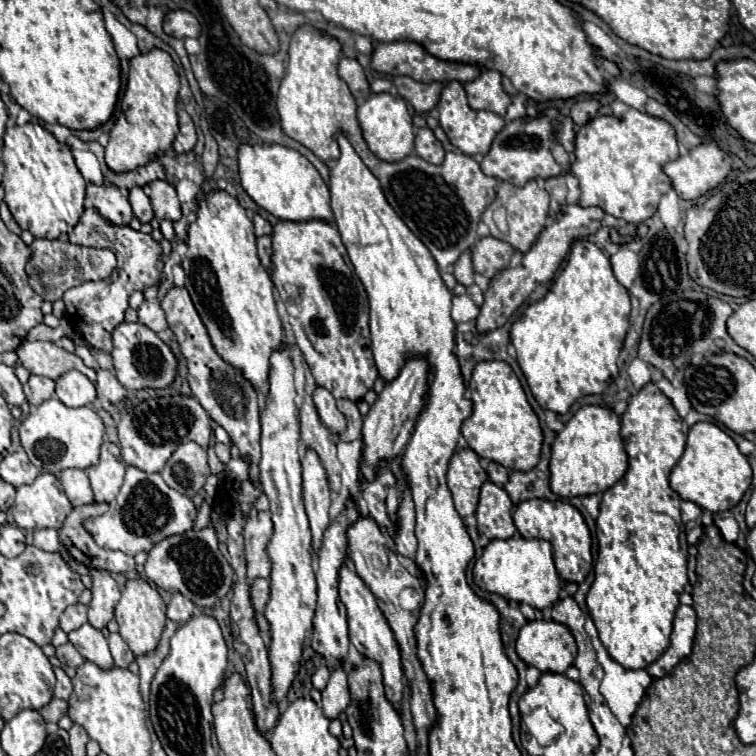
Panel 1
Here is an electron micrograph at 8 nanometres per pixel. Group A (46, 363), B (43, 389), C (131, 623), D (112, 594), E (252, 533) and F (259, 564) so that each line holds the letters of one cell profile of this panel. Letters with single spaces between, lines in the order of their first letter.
A
B
C
D
E F

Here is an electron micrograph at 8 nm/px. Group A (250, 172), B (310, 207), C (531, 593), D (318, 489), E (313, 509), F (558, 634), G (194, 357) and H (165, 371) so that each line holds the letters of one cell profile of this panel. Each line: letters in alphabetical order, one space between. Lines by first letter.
A B
C
D E
F
G
H

